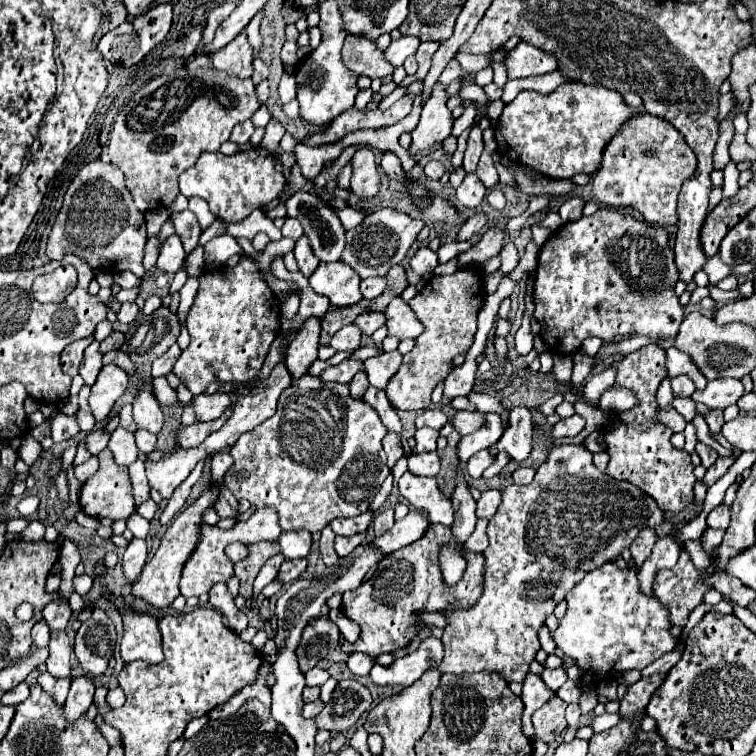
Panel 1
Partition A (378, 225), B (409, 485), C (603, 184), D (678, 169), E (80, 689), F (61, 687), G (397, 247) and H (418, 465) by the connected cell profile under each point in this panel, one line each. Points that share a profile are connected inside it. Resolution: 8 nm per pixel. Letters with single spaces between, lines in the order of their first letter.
A G
B
C D
E
F
H

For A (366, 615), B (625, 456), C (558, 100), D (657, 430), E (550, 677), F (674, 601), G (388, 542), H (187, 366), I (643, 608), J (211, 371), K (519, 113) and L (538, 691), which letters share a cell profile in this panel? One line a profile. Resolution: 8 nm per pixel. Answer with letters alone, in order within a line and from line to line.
A
B D
C K
E
F
G
H J
I
L

